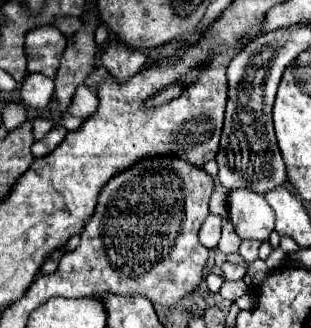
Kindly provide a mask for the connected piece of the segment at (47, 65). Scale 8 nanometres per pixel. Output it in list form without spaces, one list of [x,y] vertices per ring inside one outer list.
[[[55,26],[33,28],[27,34],[27,42],[25,42],[25,52],[29,62],[27,70],[41,72],[53,78],[57,74],[65,44],[67,44],[67,38]]]

